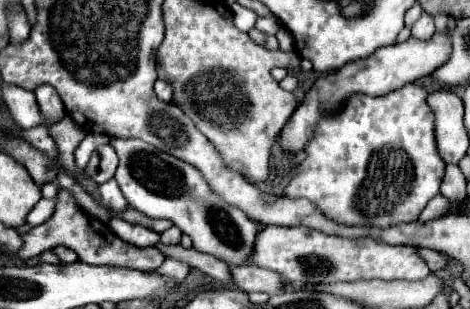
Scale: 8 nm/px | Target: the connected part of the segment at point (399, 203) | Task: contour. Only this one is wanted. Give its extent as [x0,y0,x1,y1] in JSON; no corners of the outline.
[288,84,444,226]

